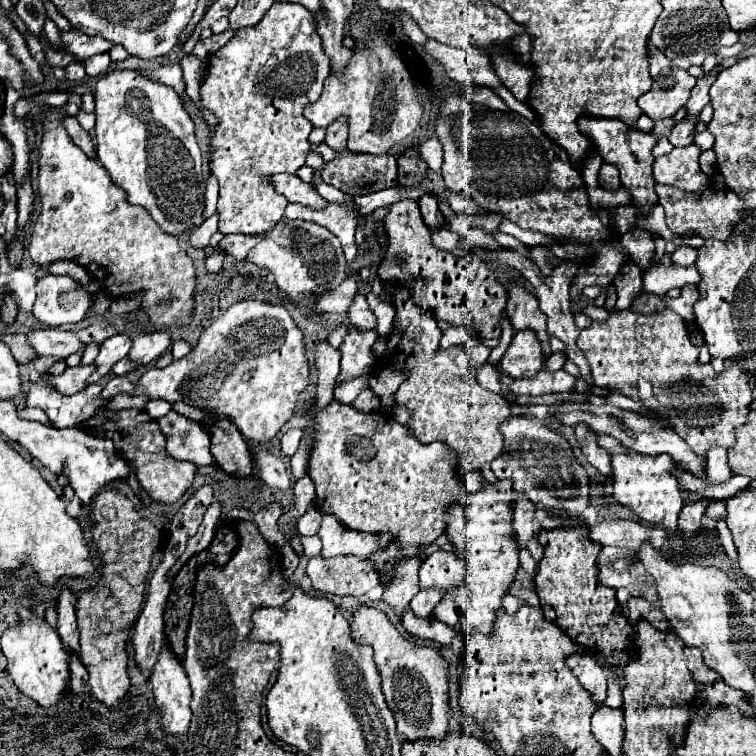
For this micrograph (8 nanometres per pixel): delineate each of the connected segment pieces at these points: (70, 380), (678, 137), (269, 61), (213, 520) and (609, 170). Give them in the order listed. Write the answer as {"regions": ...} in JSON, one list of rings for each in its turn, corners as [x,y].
{"regions":[[[[78,364],[74,368],[66,368],[64,374],[60,376],[54,376],[50,378],[52,386],[60,392],[60,394],[66,394],[66,396],[72,396],[80,390],[84,390],[88,386],[88,378],[92,376],[92,370],[96,368],[96,364]]],[[[686,116],[684,120],[680,120],[680,122],[672,128],[668,140],[670,140],[674,146],[690,146],[690,144],[694,142],[694,128],[696,128],[696,120],[692,120],[692,118]]],[[[274,2],[256,26],[238,30],[230,42],[216,54],[208,56],[206,76],[200,86],[200,100],[206,110],[218,118],[218,126],[210,130],[210,174],[218,178],[218,232],[222,234],[264,234],[278,220],[284,218],[288,200],[276,194],[272,186],[272,174],[288,172],[296,174],[304,166],[310,152],[308,134],[312,124],[304,118],[304,108],[316,102],[322,94],[324,80],[330,76],[330,60],[324,54],[320,36],[316,34],[316,20],[304,6]]],[[[218,500],[210,504],[210,508],[206,510],[204,520],[202,520],[202,524],[200,524],[198,532],[188,540],[188,546],[186,546],[184,554],[180,556],[178,564],[174,564],[174,568],[170,570],[172,574],[176,574],[176,572],[186,564],[186,560],[188,560],[190,556],[194,556],[194,554],[202,552],[202,550],[210,544],[210,540],[212,540],[212,536],[214,536],[214,530],[216,530],[216,524],[218,524],[218,518],[220,518],[220,508],[222,508],[222,504],[220,504]]],[[[602,164],[600,168],[600,186],[608,188],[608,190],[616,190],[620,186],[620,178],[618,178],[618,170],[610,164]]]]}

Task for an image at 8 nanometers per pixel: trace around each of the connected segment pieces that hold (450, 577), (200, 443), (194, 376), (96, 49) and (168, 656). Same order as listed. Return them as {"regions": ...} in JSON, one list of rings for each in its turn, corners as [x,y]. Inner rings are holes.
{"regions":[[[[438,550],[438,552],[434,552],[422,560],[420,588],[436,586],[442,592],[446,592],[448,588],[462,584],[464,576],[466,576],[464,560],[456,558],[452,552]]],[[[174,410],[158,418],[156,422],[166,436],[166,450],[172,458],[190,460],[200,466],[216,464],[214,456],[210,454],[210,436],[198,422],[190,422]]],[[[242,300],[236,302],[220,316],[210,328],[206,328],[192,348],[192,352],[180,360],[174,360],[166,368],[150,368],[136,382],[132,394],[142,394],[148,398],[162,398],[166,402],[182,400],[200,410],[212,410],[214,414],[230,416],[244,438],[254,442],[266,442],[274,438],[280,426],[294,414],[298,394],[308,386],[308,360],[304,358],[302,332],[286,312],[282,304]]],[[[70,28],[68,32],[60,30],[60,46],[72,54],[74,60],[78,58],[90,58],[100,52],[108,52],[112,42],[100,38],[100,36],[86,36],[76,28]]],[[[166,642],[152,670],[150,684],[156,696],[156,708],[162,714],[164,730],[174,736],[182,736],[188,730],[188,724],[192,718],[192,712],[190,712],[192,690],[190,690],[186,672],[182,668],[182,662],[174,658]]]]}

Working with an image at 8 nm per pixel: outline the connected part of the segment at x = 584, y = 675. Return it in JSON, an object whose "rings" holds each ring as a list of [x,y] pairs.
{"rings":[[[570,658],[568,660],[568,666],[574,670],[574,672],[578,672],[578,680],[582,682],[582,686],[584,688],[588,688],[590,686],[590,690],[594,692],[594,700],[596,702],[604,702],[604,698],[606,698],[606,676],[604,676],[604,670],[602,670],[602,666],[600,664],[582,664],[584,662],[584,658]]]}

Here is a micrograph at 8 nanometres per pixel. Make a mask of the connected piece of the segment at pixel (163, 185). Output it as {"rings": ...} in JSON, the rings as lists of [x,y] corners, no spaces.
{"rings":[[[110,70],[96,80],[96,154],[100,164],[126,194],[130,204],[144,206],[168,234],[182,234],[200,224],[208,172],[202,170],[202,154],[194,136],[194,122],[174,88],[144,76],[140,70]]]}

